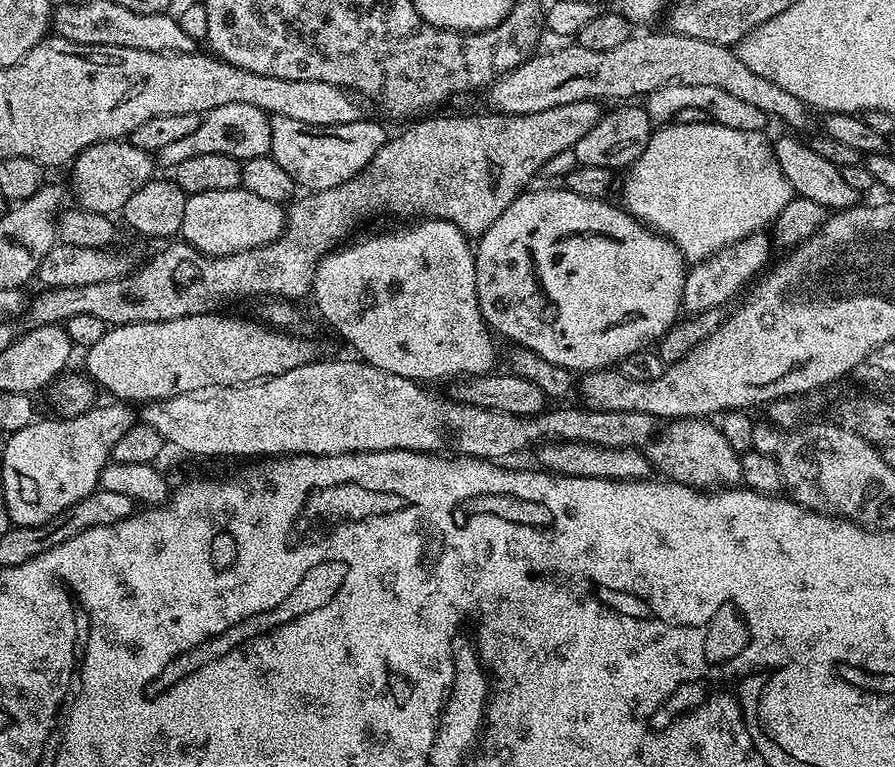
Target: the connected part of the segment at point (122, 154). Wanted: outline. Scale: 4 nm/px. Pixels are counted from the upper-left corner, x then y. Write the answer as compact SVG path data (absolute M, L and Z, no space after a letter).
M127 139L98 142L86 150L82 150L70 165L72 171L72 192L76 195L75 203L81 208L97 212L103 216L119 213L130 202L130 194L138 190L147 180L153 179L154 160L149 153L138 150Z

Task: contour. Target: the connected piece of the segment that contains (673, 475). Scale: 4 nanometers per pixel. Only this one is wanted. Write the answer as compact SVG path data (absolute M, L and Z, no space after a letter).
M711 419L669 420L666 428L668 432L657 431L646 445L648 461L663 479L701 490L732 486L741 479L741 453L736 452L734 447L726 442L722 430Z

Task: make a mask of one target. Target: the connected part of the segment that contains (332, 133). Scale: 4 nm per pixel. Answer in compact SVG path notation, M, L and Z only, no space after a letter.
M285 116L270 119L270 154L274 162L294 178L296 185L308 192L330 190L330 186L354 178L354 174L363 170L370 158L378 154L385 139L383 126L367 118L346 122L346 126L310 126Z

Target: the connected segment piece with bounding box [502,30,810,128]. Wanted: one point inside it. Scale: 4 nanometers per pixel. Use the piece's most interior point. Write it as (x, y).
(642, 64)

